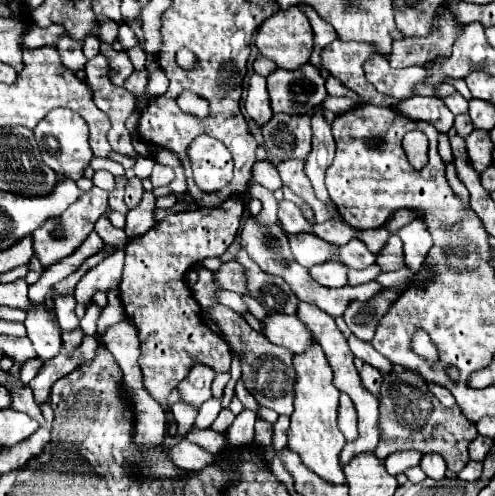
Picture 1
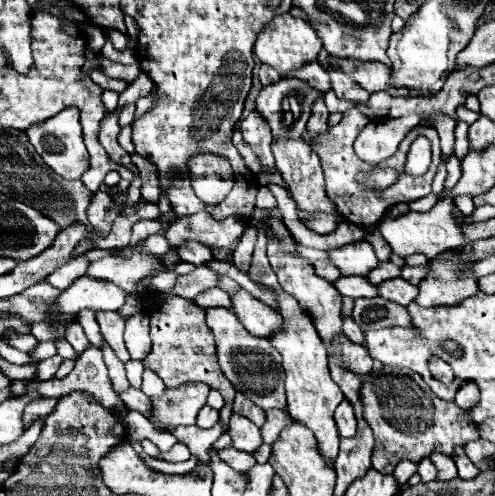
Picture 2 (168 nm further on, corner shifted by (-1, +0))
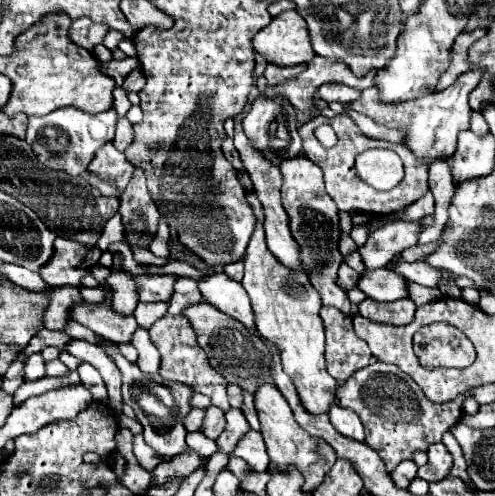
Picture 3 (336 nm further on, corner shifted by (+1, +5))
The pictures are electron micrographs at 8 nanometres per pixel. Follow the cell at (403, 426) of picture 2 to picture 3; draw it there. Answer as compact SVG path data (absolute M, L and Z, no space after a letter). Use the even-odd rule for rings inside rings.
M378 361L356 371L352 379L338 385L334 405L352 409L362 419L366 427L364 443L382 457L388 473L392 473L394 467L404 459L412 459L414 451L426 451L432 443L438 443L442 435L458 423L462 415L462 397L440 405L432 403L424 397L422 389L408 375L404 375L396 367L388 367L386 363Z

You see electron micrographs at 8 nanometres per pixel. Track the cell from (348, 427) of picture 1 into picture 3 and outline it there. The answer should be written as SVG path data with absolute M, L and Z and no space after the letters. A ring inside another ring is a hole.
M334 405L330 409L330 423L340 435L346 435L354 441L364 441L364 425L360 423L360 417L354 411L348 411L344 407Z

